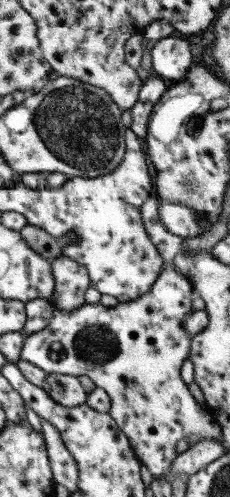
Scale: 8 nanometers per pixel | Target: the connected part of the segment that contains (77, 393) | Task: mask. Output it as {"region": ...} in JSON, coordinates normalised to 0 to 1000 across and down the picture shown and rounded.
{"region":[[[209,753],[187,783],[226,805],[287,821],[330,821],[378,805],[378,789],[339,759]]]}

